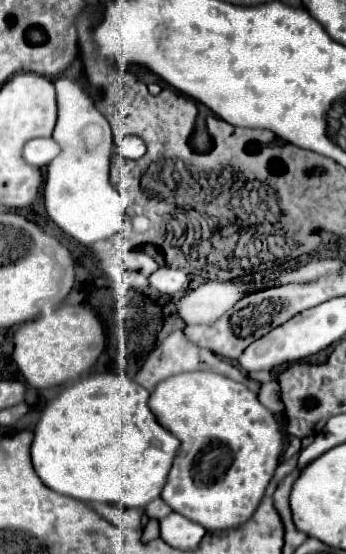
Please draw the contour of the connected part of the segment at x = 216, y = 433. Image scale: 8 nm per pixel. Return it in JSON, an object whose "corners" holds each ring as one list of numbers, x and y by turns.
{"corners":[[187,371,163,379,149,397,149,409,157,421,181,441,173,467,167,475,167,485,161,493,163,501,173,511,203,525,207,531,237,529,237,525,243,525,255,513,265,487,279,465,283,433,275,415,263,407,257,395,245,385,213,371]]}

